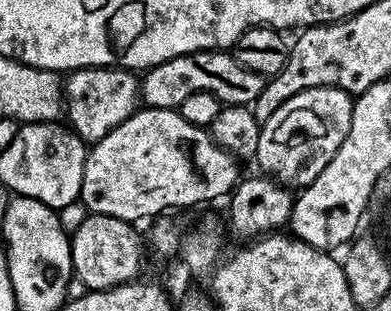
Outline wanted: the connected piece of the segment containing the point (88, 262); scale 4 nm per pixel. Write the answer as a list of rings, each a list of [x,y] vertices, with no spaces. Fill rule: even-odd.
[[[86,212],[83,223],[71,231],[71,263],[76,280],[85,284],[86,290],[114,289],[142,276],[141,260],[147,254],[143,237],[136,233],[134,226],[111,215]]]

